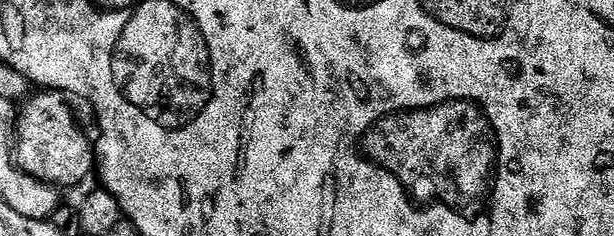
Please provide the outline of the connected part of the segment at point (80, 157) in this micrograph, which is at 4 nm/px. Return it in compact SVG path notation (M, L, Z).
M44 89L36 94L23 102L16 116L20 170L37 179L39 183L50 183L57 189L76 187L79 183L86 182L91 175L93 178L94 172L97 170L94 143L91 138L88 140L87 133L80 128L80 123L76 120L75 113L72 112L71 105L73 106L73 104L59 91Z

